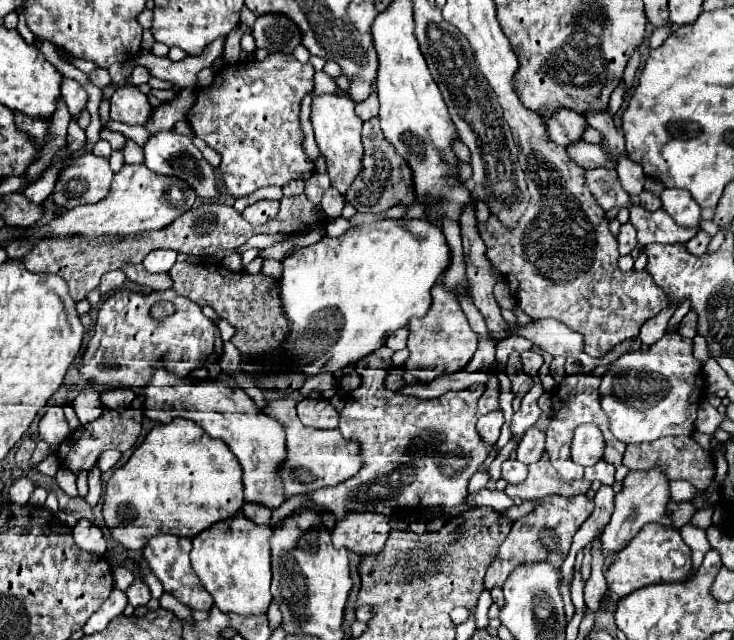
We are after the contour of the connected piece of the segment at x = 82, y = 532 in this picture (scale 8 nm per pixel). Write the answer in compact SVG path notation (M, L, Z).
M81 518L77 522L77 526L73 528L73 538L75 538L77 546L85 552L93 552L93 554L101 556L107 550L107 544L105 544L105 538L103 538L101 530L85 518Z

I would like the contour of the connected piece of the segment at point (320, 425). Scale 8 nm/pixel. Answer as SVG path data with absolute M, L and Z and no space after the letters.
M303 398L297 404L297 416L305 426L316 429L335 429L339 424L339 414L323 398Z

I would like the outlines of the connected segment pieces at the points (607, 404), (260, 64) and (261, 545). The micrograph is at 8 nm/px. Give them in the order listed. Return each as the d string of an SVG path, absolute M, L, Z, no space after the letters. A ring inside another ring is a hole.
M667 332L661 340L657 340L651 346L651 350L627 352L609 364L607 372L601 376L599 396L601 396L601 408L609 420L609 430L617 440L625 444L641 444L641 442L653 442L663 436L691 436L695 428L697 408L701 404L705 388L701 366L693 358L691 348L693 342L689 338L683 338L677 332Z
M269 54L265 60L237 62L215 74L215 80L207 88L195 92L195 102L187 112L187 122L195 136L205 140L213 150L221 154L221 182L227 194L233 198L243 198L259 188L277 184L285 186L295 178L309 180L313 174L313 164L307 162L301 148L301 128L299 128L299 104L301 98L313 90L313 66L311 62L301 64L295 56Z
M239 510L235 516L215 522L193 538L191 564L201 578L207 592L211 592L215 606L221 612L235 614L261 614L267 612L271 602L271 528L255 524Z

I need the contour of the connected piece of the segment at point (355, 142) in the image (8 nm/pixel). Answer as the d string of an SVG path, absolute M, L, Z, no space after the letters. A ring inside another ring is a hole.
M323 94L323 96L313 96L311 122L315 128L317 146L325 156L331 186L335 186L341 194L345 194L345 190L351 186L355 176L361 172L361 156L363 156L361 124L363 120L353 112L353 100L347 94Z

